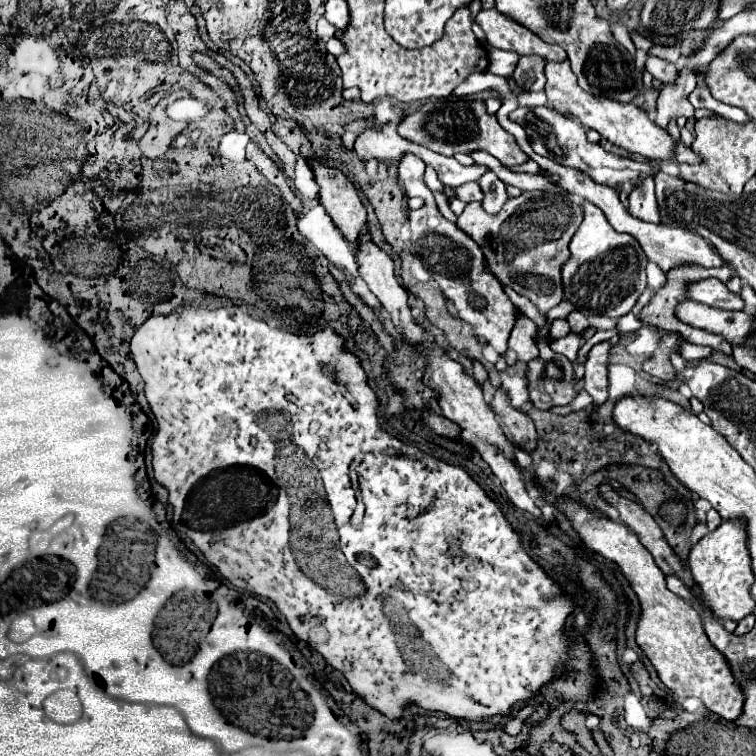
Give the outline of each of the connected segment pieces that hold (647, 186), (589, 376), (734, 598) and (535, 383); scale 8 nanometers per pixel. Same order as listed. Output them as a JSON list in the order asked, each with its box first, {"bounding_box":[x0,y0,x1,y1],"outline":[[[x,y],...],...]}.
[{"bounding_box":[627,177,659,223],"outline":[[[651,177],[633,185],[633,189],[629,193],[627,211],[629,211],[629,215],[639,217],[643,221],[659,223],[659,209],[657,209],[657,199],[653,193],[653,179]]]},{"bounding_box":[581,341,609,411],"outline":[[[609,341],[595,345],[589,351],[585,373],[581,377],[583,391],[587,391],[593,399],[593,411],[603,405],[607,399],[607,353],[609,353]]]},{"bounding_box":[685,521,755,621],"outline":[[[723,521],[715,531],[707,533],[703,539],[699,539],[685,561],[685,567],[689,569],[695,587],[689,587],[695,595],[695,601],[691,607],[703,611],[707,609],[717,621],[741,621],[745,615],[749,615],[755,607],[749,587],[753,585],[755,577],[751,571],[751,559],[747,559],[747,539],[743,531],[741,521]]]},{"bounding_box":[527,341,579,409],"outline":[[[539,341],[539,357],[527,367],[529,401],[537,409],[551,405],[567,405],[579,393],[579,379],[575,377],[571,361],[553,353],[547,341]]]}]

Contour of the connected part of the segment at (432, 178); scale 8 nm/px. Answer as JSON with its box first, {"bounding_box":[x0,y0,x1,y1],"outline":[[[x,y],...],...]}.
{"bounding_box":[425,167,447,197],"outline":[[[431,167],[425,169],[425,185],[427,185],[431,191],[439,191],[441,195],[447,197],[447,193],[445,193],[445,185],[437,179],[437,173],[435,173]]]}

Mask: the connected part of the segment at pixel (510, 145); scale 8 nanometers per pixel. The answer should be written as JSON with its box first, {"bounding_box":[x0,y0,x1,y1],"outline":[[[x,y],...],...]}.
{"bounding_box":[397,97,529,165],"outline":[[[447,97],[447,99],[431,99],[425,105],[419,105],[417,111],[403,115],[401,123],[397,125],[397,131],[401,137],[423,145],[435,153],[441,153],[445,157],[453,157],[455,153],[473,153],[473,151],[487,151],[493,157],[497,157],[503,165],[523,165],[529,161],[529,157],[521,151],[515,137],[507,133],[495,115],[487,113],[487,107],[479,99],[469,97]]]}

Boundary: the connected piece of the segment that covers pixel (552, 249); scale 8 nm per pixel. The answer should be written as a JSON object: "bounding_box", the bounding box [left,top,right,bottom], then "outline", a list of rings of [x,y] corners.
{"bounding_box":[457,191,583,315],"outline":[[[525,191],[515,199],[507,199],[499,215],[485,213],[481,203],[477,201],[469,203],[463,215],[459,217],[457,227],[475,239],[475,243],[481,247],[491,271],[499,281],[513,287],[519,295],[527,297],[539,309],[541,315],[547,315],[553,307],[557,307],[563,301],[563,287],[559,283],[559,263],[563,263],[563,259],[567,257],[567,243],[579,229],[581,219],[583,211],[577,197],[565,197],[553,191]]]}

